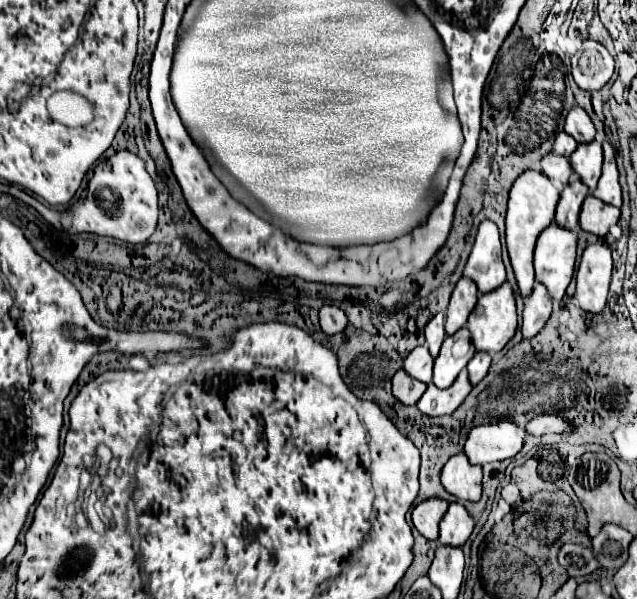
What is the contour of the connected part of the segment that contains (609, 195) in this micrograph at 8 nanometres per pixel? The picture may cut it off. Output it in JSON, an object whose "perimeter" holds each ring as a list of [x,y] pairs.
{"perimeter":[[[603,141],[601,145],[603,145],[603,175],[601,175],[599,185],[593,195],[609,205],[621,207],[621,185],[619,185],[615,153],[613,153],[613,147],[609,145],[609,141]]]}

